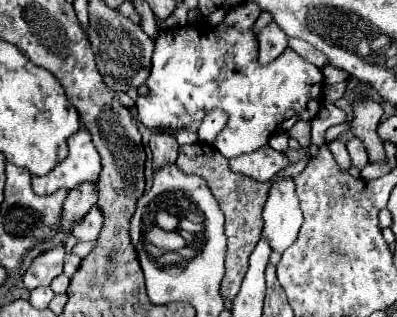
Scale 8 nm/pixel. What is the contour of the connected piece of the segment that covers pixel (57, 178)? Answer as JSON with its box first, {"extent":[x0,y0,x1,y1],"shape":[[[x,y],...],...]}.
{"extent":[32,128,102,196],"shape":[[[82,128],[74,136],[68,138],[70,154],[64,162],[60,162],[50,174],[34,176],[32,190],[38,196],[50,196],[60,188],[72,188],[80,182],[96,182],[102,170],[100,154],[90,140],[90,132]]]}

